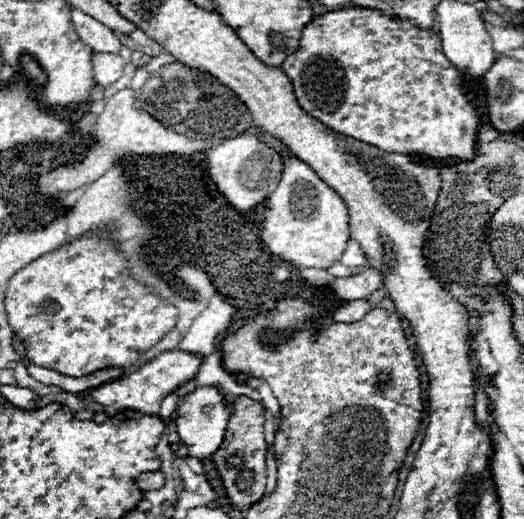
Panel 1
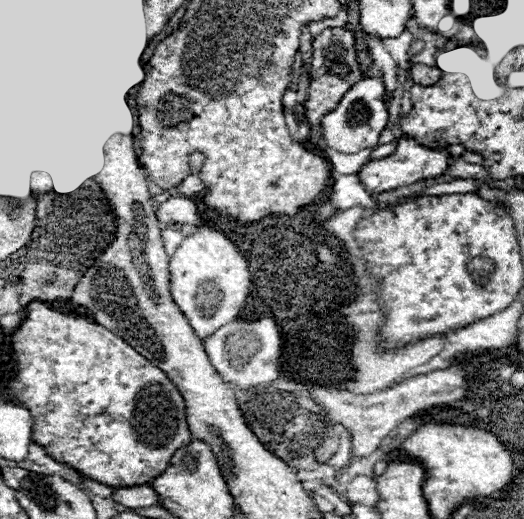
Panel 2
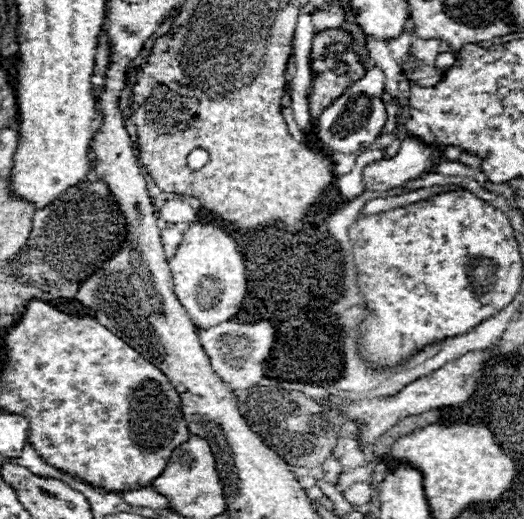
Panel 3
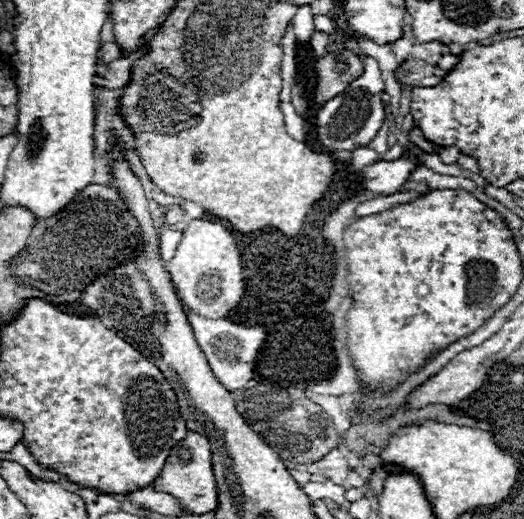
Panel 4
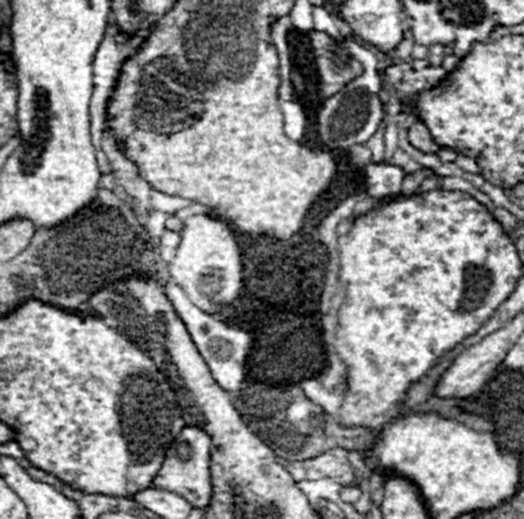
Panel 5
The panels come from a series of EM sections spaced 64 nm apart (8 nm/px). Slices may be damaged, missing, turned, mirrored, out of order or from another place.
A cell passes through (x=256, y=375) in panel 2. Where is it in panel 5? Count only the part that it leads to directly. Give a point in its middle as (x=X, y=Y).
(x=225, y=349)

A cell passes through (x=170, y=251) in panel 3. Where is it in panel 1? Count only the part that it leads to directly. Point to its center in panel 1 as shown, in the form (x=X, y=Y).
(x=354, y=256)

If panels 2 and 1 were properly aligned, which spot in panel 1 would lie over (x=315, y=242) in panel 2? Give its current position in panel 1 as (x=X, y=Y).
(x=215, y=290)

